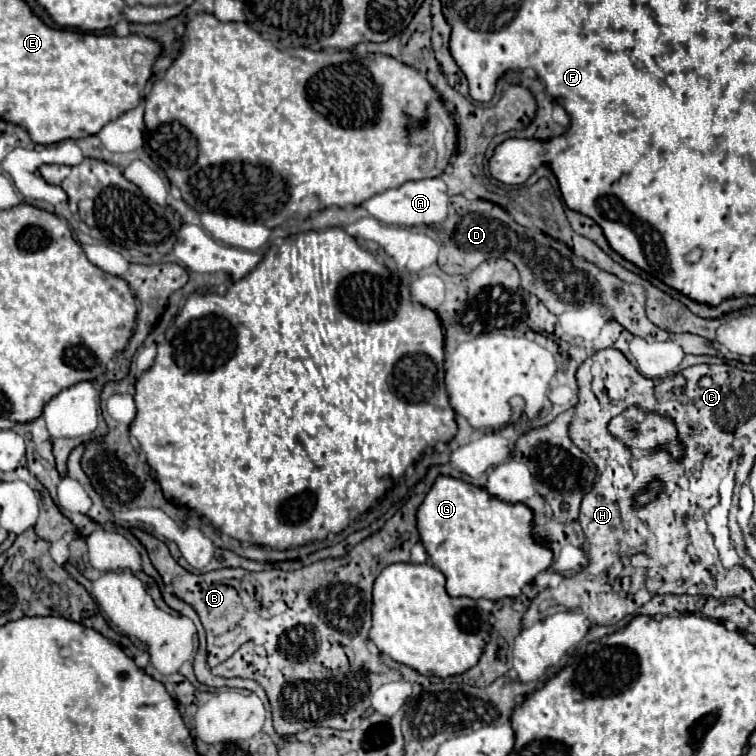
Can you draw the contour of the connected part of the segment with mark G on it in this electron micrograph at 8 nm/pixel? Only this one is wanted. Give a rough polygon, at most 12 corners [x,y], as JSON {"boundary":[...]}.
{"boundary":[[438,476],[416,516],[450,596],[516,598],[552,564],[526,504]]}

